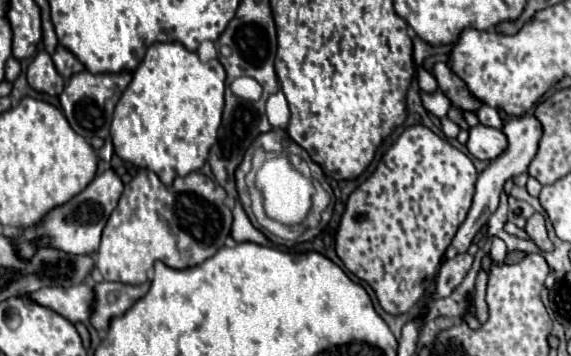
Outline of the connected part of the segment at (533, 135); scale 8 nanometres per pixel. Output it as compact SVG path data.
M533 114L507 120L505 126L503 126L503 132L505 132L505 136L507 136L507 148L503 150L503 154L499 154L495 160L491 160L491 164L479 174L479 180L477 180L477 184L475 184L475 196L473 196L471 212L467 214L467 220L463 222L463 226L459 228L455 240L451 242L449 250L445 252L445 258L457 256L457 254L461 254L461 252L467 252L467 248L471 246L473 236L475 236L475 234L479 232L479 228L489 220L489 216L497 210L499 194L501 194L501 190L503 190L505 180L523 174L523 172L527 170L529 162L533 160L535 152L537 152L537 144L539 144L539 138L541 138L541 128L539 128L539 122L535 120Z

